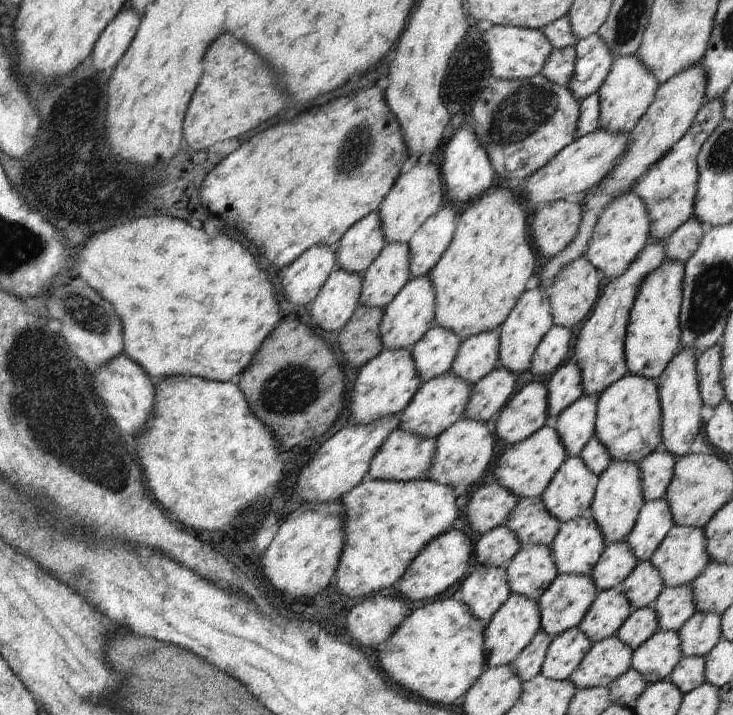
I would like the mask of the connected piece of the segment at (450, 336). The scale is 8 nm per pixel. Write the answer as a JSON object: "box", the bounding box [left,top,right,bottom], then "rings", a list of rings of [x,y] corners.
{"box":[411,324,461,383],"rings":[[[434,324],[411,346],[415,369],[423,383],[449,372],[461,342],[459,336]]]}

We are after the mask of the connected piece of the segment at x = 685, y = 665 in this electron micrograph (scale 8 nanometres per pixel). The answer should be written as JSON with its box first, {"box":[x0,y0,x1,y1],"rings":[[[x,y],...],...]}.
{"box":[667,657,705,695],"rings":[[[704,657],[681,658],[674,670],[668,675],[667,680],[675,684],[676,688],[679,688],[685,695],[705,682],[705,666]]]}

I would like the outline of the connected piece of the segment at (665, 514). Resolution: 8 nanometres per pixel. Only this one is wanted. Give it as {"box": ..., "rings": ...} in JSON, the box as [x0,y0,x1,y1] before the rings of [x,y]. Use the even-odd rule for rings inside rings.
{"box":[625,498,675,561],"rings":[[[665,498],[646,501],[639,510],[632,532],[625,542],[639,561],[649,561],[675,525]]]}

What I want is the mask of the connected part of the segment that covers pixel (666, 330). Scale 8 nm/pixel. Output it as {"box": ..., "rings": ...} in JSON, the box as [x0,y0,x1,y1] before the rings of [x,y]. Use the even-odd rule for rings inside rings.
{"box":[624,258,685,381],"rings":[[[666,258],[655,271],[644,277],[638,287],[624,339],[626,368],[633,375],[656,381],[668,363],[681,351],[679,314],[684,271],[685,263]]]}

